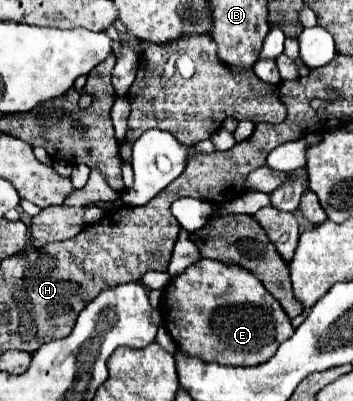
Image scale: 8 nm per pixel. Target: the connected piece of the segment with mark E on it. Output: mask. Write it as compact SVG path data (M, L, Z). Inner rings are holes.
M200 259L164 287L162 315L182 351L220 365L260 365L294 335L290 317L248 269L212 259Z

